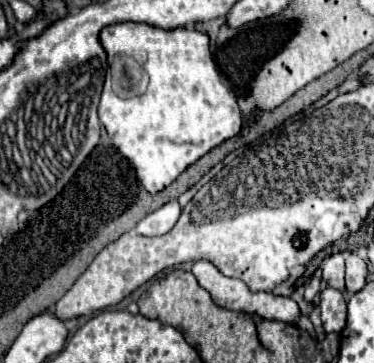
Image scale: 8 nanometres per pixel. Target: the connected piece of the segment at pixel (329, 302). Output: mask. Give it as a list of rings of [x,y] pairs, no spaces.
[[[323,289],[321,291],[321,321],[325,333],[341,333],[345,329],[345,319],[347,319],[347,301],[341,291],[337,289]]]

